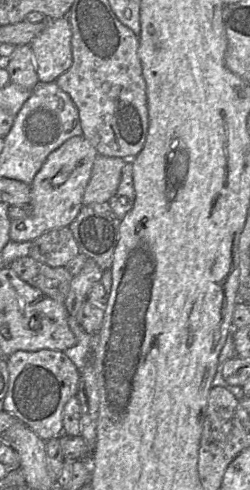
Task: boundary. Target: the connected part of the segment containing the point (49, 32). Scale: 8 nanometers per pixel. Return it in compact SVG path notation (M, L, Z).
M67 16L48 19L47 27L31 42L40 83L56 81L73 63L72 29Z

